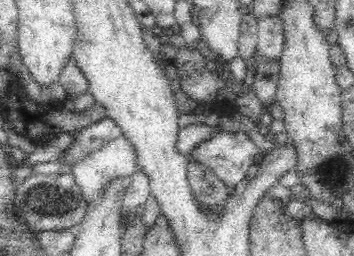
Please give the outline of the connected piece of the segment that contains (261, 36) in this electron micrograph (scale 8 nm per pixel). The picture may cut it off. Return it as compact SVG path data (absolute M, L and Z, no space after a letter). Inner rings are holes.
M279 16L257 20L258 40L256 55L280 64L285 47L284 21Z

